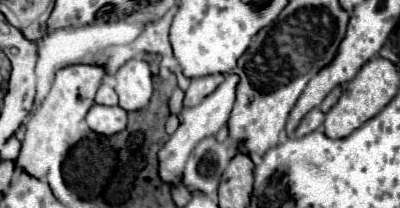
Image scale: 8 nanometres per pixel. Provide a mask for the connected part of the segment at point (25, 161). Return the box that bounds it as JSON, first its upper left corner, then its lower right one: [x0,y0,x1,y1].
[17,65,105,179]

